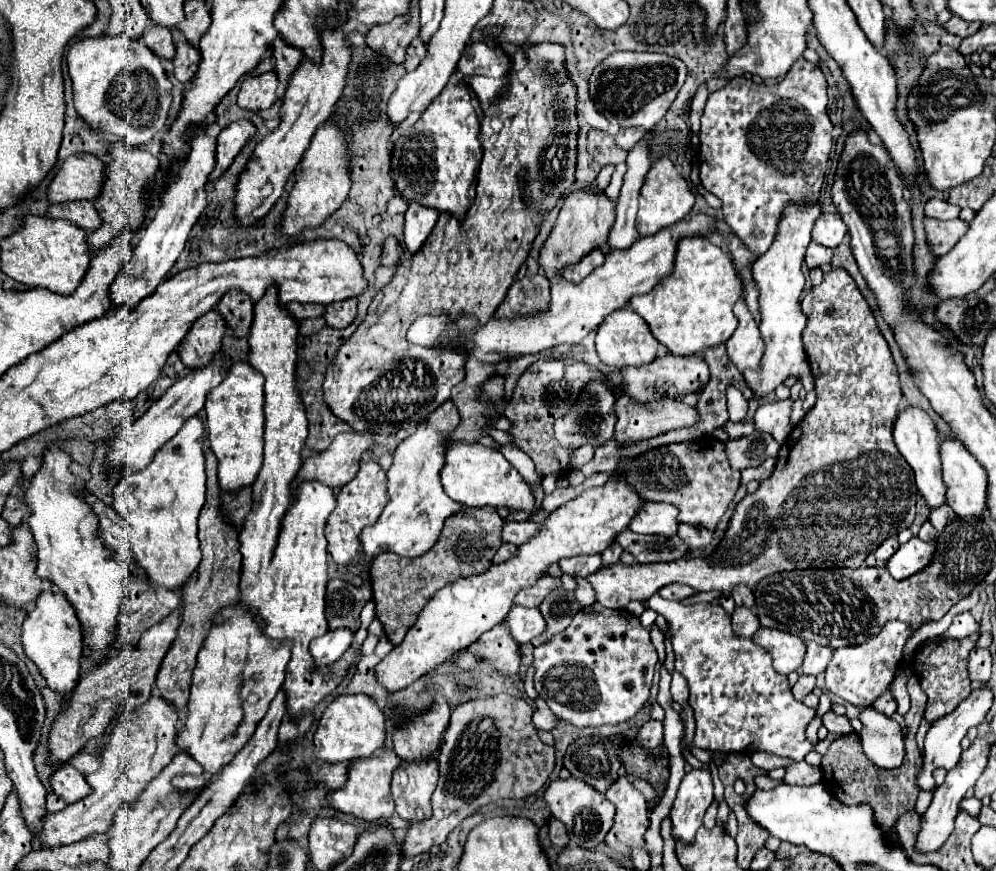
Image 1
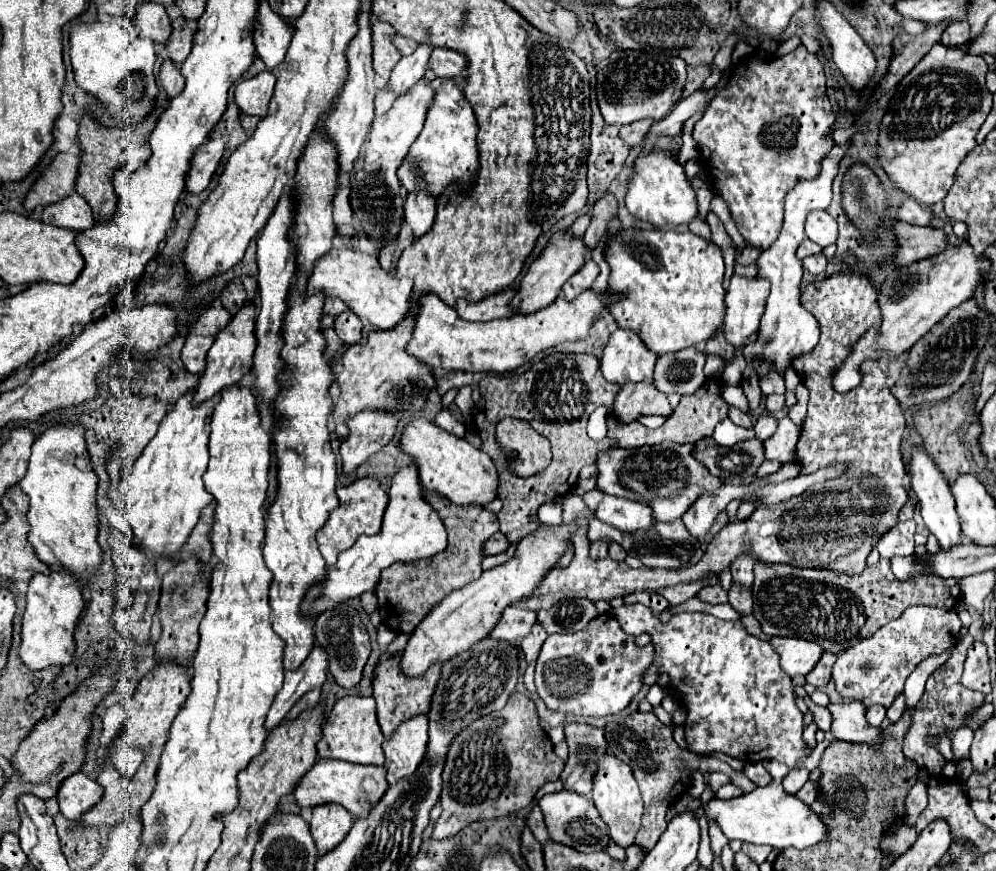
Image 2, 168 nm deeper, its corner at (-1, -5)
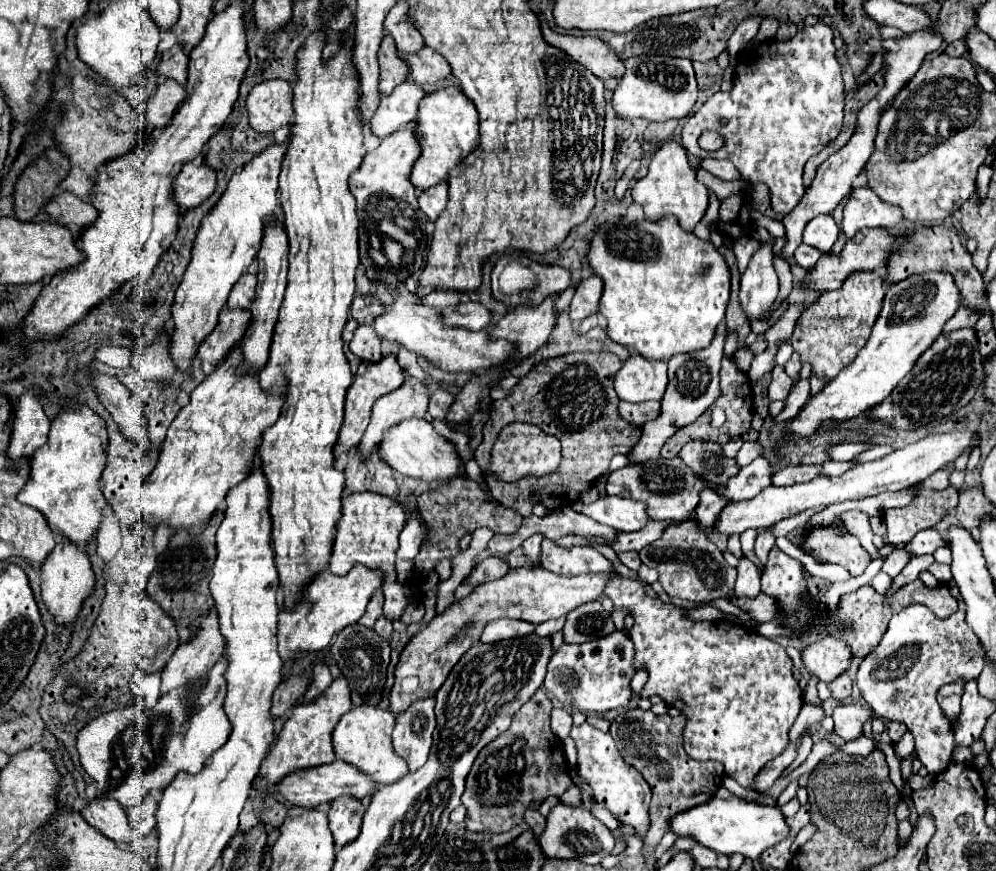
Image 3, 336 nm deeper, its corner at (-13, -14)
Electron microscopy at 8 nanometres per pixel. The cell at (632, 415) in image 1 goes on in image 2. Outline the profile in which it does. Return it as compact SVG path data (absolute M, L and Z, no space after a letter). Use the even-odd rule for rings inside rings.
M635 383L621 387L621 391L615 397L613 413L617 421L629 425L643 415L659 415L669 419L673 409L665 393L657 391L653 385Z

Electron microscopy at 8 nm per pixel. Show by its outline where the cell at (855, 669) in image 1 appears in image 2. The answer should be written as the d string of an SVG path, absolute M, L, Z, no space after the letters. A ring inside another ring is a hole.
M925 605L909 607L897 621L887 623L873 637L839 653L833 665L835 691L847 701L861 701L867 707L875 703L889 707L895 695L903 691L903 683L911 671L929 655L939 655L951 647L959 629L961 621L955 611Z

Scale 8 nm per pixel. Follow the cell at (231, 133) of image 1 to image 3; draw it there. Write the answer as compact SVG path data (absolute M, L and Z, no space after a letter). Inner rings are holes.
M185 164L173 182L173 198L181 208L195 208L207 200L215 190L215 172L201 164Z

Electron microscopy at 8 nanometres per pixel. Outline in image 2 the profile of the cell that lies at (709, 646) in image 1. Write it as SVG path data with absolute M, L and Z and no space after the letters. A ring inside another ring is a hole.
M639 603L613 609L613 617L621 623L625 633L641 635L647 631L651 635L657 655L643 681L653 685L657 671L669 673L671 683L667 693L675 699L679 697L679 701L687 707L685 739L689 743L689 751L721 751L725 755L749 762L777 760L785 763L789 769L799 769L801 763L811 755L813 749L803 741L803 713L795 705L791 677L781 671L779 655L773 651L773 647L767 641L749 635L741 621L723 621L707 613L679 613L671 617L667 625L663 625L651 615L649 607Z

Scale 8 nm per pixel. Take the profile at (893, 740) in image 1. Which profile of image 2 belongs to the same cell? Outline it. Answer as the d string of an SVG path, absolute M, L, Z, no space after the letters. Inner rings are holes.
M859 701L851 703L829 703L827 709L833 715L831 733L837 739L849 743L863 743L871 745L871 749L881 749L883 745L883 729L873 727L867 723L867 707Z

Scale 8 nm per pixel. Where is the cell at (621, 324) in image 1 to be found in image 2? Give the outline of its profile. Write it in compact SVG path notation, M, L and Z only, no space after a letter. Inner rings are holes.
M615 329L609 337L607 347L603 349L601 371L607 381L619 385L625 381L639 383L653 377L657 357L657 353L651 353L651 349L639 341L635 331Z

